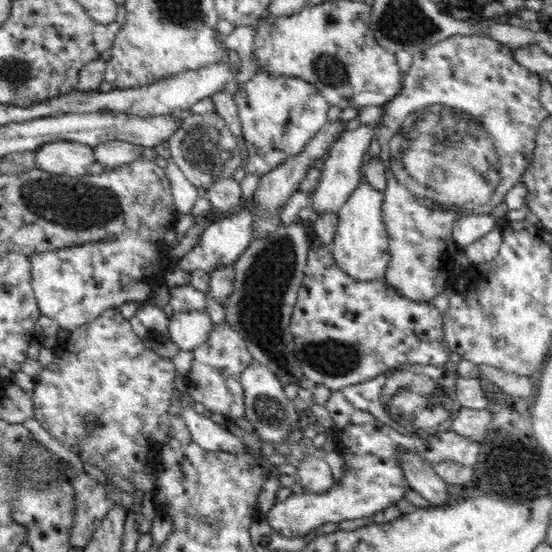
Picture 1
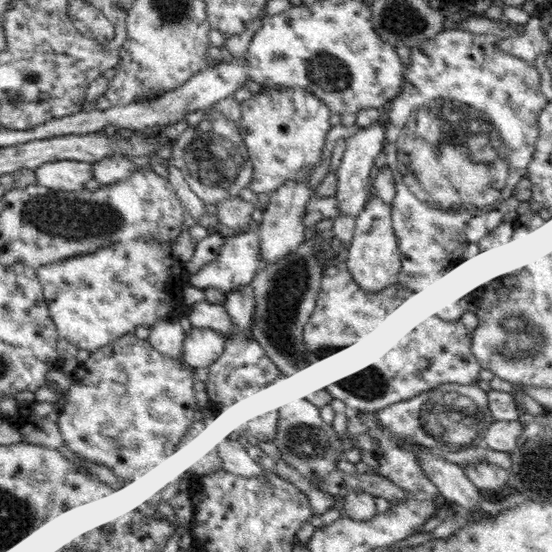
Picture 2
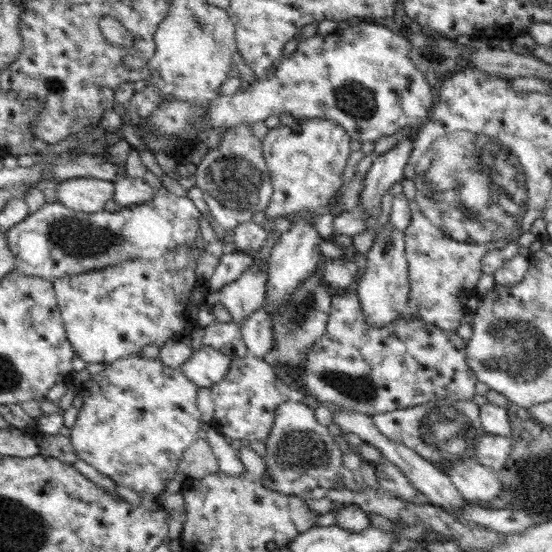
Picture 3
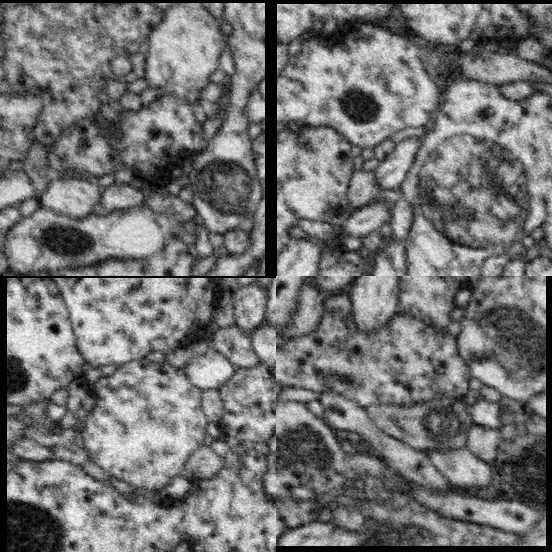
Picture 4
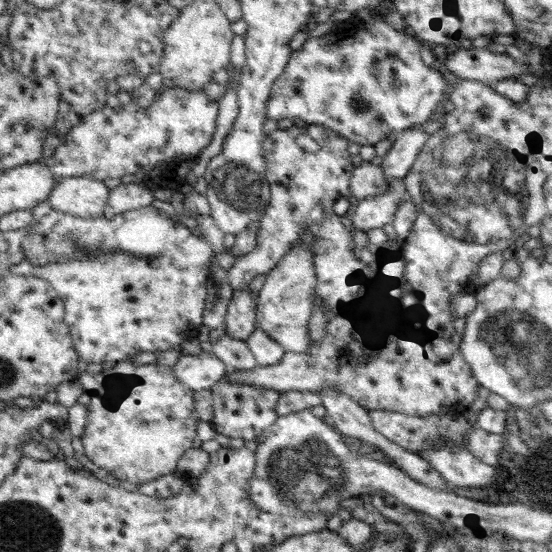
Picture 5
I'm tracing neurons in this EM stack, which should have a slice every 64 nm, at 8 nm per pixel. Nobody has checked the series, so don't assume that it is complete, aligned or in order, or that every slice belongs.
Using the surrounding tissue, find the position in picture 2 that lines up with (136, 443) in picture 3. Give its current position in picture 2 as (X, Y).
(131, 429)

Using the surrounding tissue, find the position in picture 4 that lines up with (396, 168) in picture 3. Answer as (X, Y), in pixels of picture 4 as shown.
(397, 172)

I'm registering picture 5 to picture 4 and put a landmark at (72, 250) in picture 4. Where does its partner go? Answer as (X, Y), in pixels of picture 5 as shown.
(83, 248)

